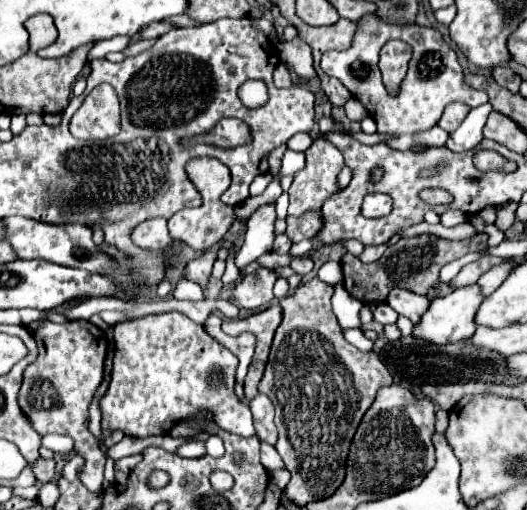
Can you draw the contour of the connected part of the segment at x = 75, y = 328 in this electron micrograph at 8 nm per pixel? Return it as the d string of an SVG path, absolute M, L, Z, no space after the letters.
M45 321L43 327L35 333L35 341L39 345L39 357L25 369L23 385L19 391L19 407L39 435L59 433L75 441L75 451L85 455L85 467L81 471L81 477L85 479L81 481L89 491L99 493L103 489L105 455L87 429L87 409L93 393L103 381L107 337L89 321L67 321L63 325Z

